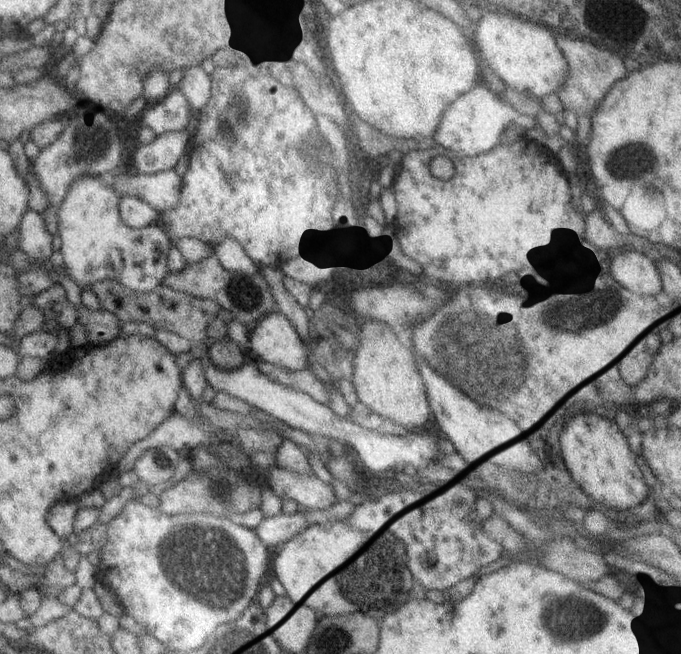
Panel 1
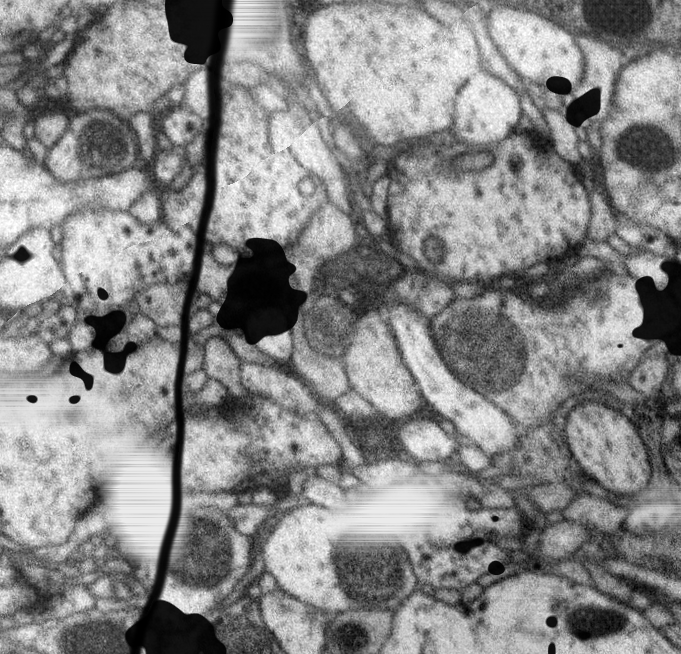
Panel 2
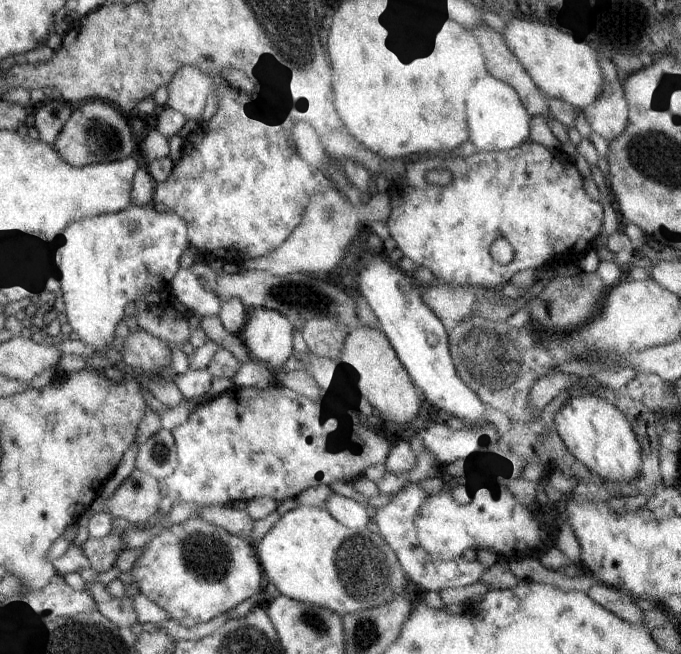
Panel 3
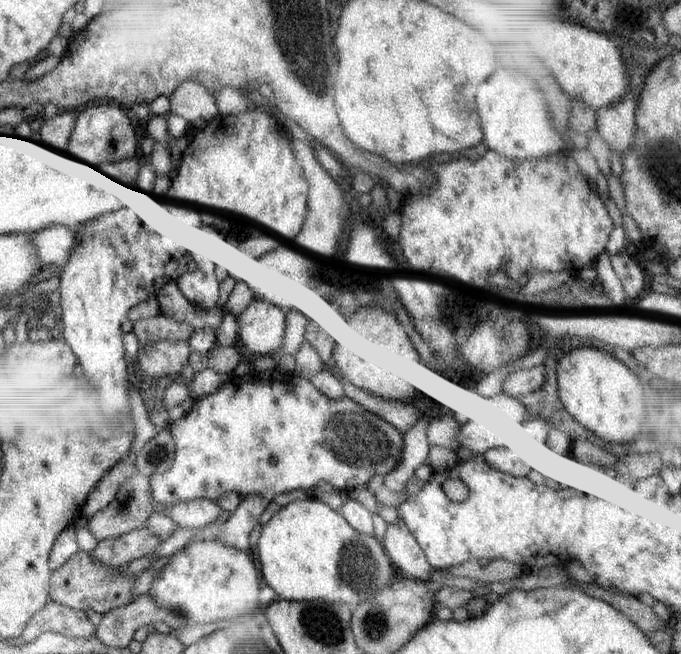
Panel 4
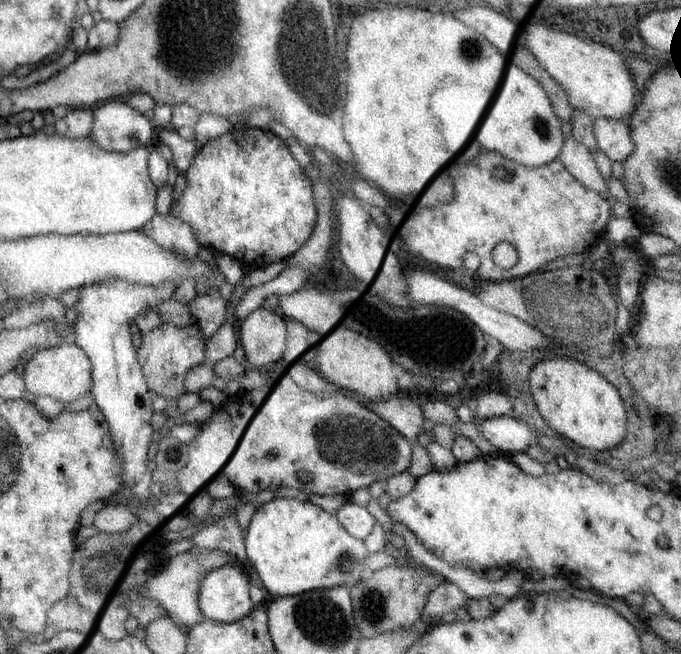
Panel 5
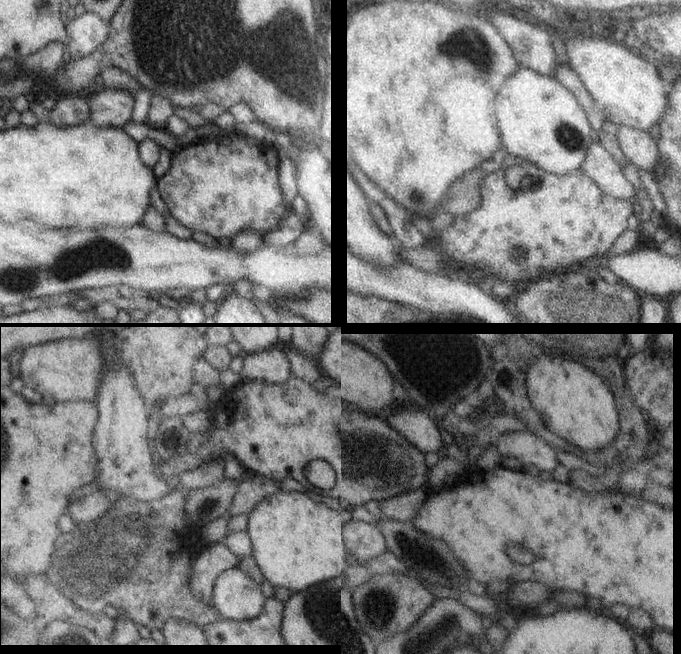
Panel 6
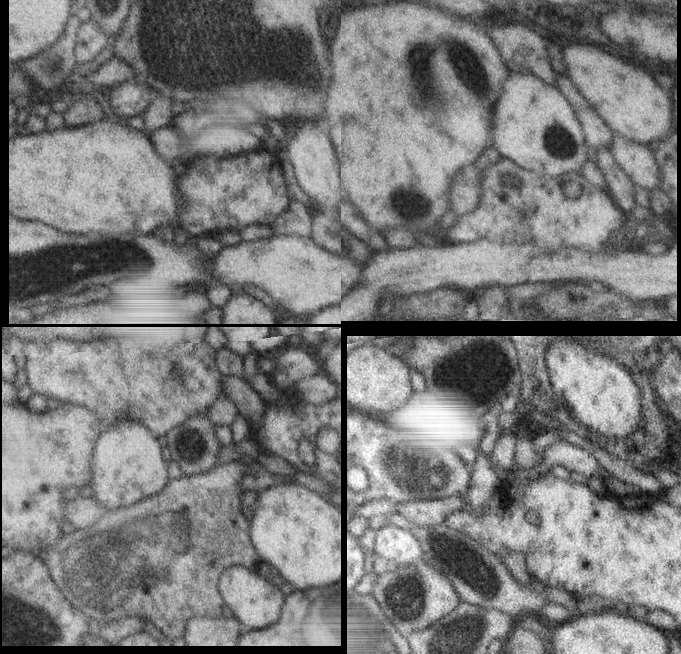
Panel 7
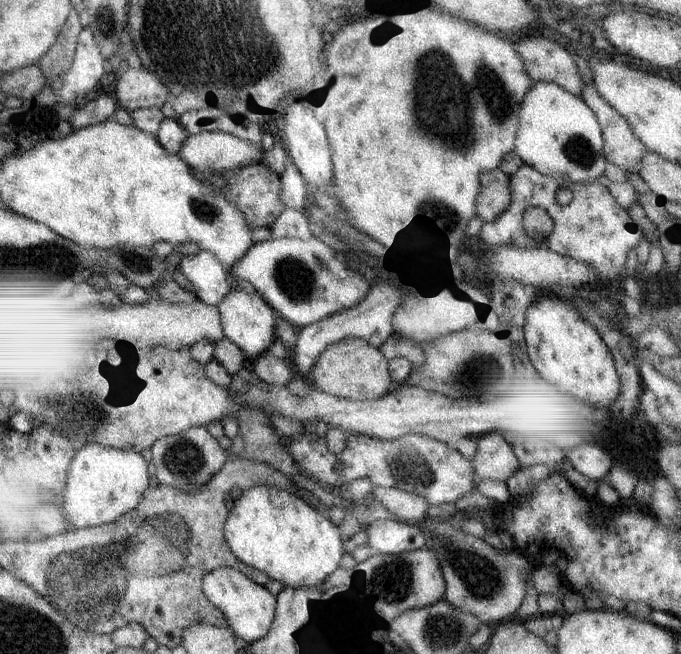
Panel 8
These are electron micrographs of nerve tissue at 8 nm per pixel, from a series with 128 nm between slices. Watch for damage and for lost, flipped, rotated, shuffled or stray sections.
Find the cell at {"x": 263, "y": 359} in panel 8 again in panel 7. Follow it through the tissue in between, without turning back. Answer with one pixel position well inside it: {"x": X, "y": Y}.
{"x": 297, "y": 364}

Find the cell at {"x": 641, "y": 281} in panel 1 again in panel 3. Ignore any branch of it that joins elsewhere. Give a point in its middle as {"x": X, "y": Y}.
{"x": 672, "y": 276}

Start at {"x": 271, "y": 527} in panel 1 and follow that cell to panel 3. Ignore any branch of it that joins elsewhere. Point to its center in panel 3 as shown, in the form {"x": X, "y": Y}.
{"x": 235, "y": 522}

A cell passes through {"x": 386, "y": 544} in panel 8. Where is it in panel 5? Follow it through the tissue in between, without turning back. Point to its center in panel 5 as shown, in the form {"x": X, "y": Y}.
{"x": 359, "y": 522}

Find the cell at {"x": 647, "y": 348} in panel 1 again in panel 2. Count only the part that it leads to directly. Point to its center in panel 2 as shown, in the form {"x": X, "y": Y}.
{"x": 645, "y": 378}

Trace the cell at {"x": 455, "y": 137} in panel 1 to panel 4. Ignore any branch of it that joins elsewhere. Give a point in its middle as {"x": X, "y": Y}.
{"x": 513, "y": 113}

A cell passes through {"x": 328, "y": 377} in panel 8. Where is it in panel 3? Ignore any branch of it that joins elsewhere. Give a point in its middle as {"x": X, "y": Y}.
{"x": 367, "y": 358}

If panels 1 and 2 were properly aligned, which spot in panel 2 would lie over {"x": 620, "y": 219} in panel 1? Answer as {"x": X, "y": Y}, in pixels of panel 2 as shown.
{"x": 618, "y": 208}

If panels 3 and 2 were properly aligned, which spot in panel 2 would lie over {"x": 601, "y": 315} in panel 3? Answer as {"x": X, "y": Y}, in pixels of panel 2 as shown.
{"x": 604, "y": 310}

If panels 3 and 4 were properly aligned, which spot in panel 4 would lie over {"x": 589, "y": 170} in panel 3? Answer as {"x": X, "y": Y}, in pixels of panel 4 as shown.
{"x": 591, "y": 171}

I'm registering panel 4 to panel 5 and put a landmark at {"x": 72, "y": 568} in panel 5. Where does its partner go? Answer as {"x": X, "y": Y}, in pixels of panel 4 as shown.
{"x": 53, "y": 576}

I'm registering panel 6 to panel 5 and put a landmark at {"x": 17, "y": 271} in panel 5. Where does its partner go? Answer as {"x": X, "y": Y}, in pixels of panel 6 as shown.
{"x": 2, "y": 262}

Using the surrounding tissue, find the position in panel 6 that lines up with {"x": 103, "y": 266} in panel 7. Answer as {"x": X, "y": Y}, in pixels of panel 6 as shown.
{"x": 94, "y": 264}

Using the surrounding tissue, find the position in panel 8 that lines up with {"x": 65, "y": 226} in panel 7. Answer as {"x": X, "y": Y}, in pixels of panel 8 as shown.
{"x": 66, "y": 229}

